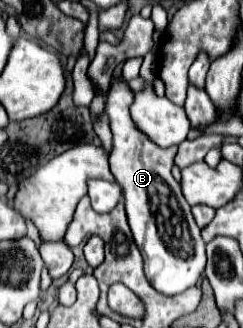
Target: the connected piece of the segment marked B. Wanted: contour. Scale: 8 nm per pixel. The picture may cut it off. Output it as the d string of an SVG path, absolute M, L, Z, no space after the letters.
M113 80L105 102L105 112L109 114L113 132L109 164L117 184L123 190L129 228L137 248L141 250L145 276L155 290L165 296L175 296L201 282L205 272L205 242L193 220L191 206L183 200L179 182L171 174L177 148L159 148L145 134L141 134L129 116L131 102L133 92L127 82Z

